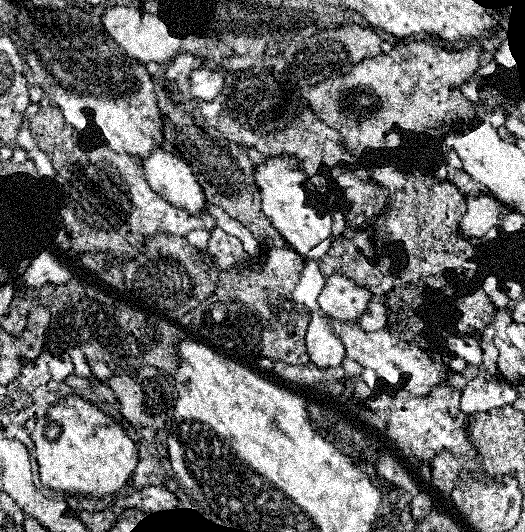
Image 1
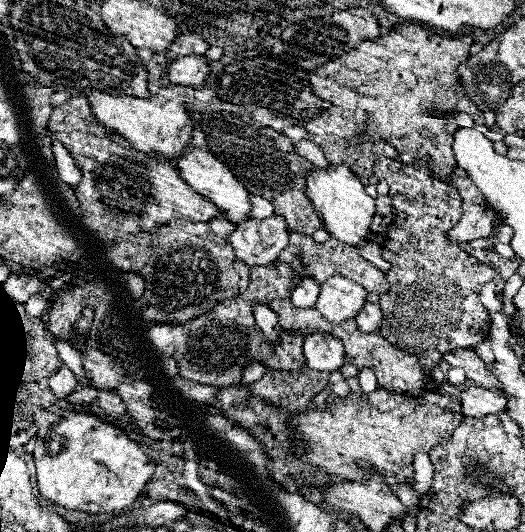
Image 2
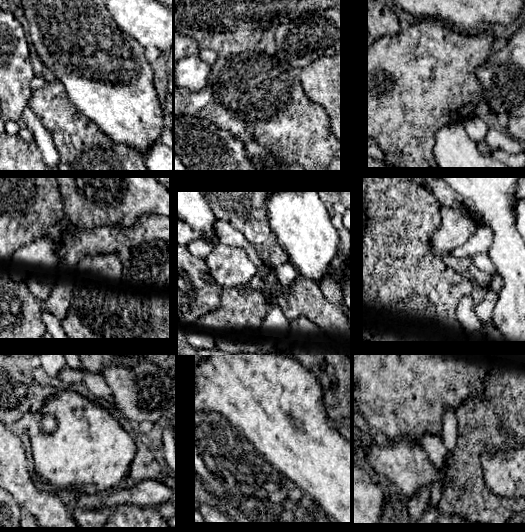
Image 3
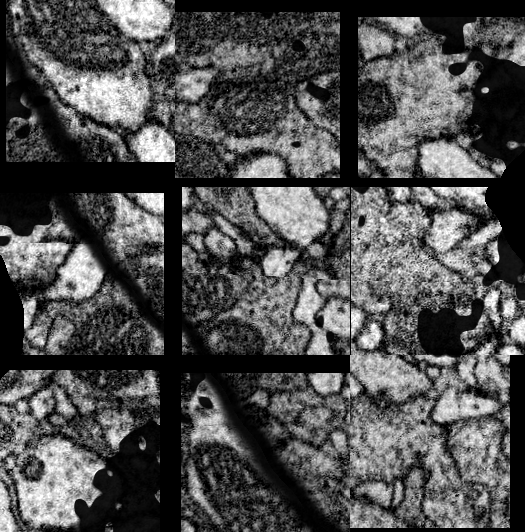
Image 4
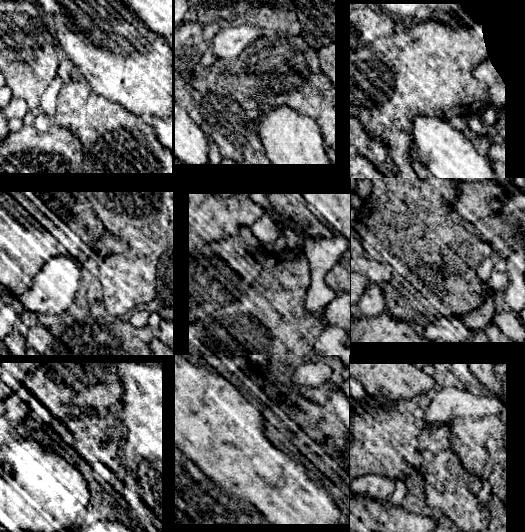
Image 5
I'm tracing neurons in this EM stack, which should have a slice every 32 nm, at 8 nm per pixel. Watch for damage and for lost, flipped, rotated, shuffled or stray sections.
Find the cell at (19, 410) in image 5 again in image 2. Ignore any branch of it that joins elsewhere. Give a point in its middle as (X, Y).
(63, 383)

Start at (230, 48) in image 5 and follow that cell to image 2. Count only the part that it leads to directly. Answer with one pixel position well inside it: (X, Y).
(193, 71)

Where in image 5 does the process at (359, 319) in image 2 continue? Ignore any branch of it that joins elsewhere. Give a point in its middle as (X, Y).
(372, 304)

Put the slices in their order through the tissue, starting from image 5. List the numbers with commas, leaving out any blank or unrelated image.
5, 4, 1, 3, 2

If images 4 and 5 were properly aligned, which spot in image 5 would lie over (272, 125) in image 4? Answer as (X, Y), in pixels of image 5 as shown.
(300, 88)

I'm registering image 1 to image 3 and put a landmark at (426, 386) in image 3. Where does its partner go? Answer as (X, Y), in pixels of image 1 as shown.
(400, 435)

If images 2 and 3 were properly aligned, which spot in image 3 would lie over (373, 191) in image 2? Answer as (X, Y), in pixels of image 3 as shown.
(339, 223)

